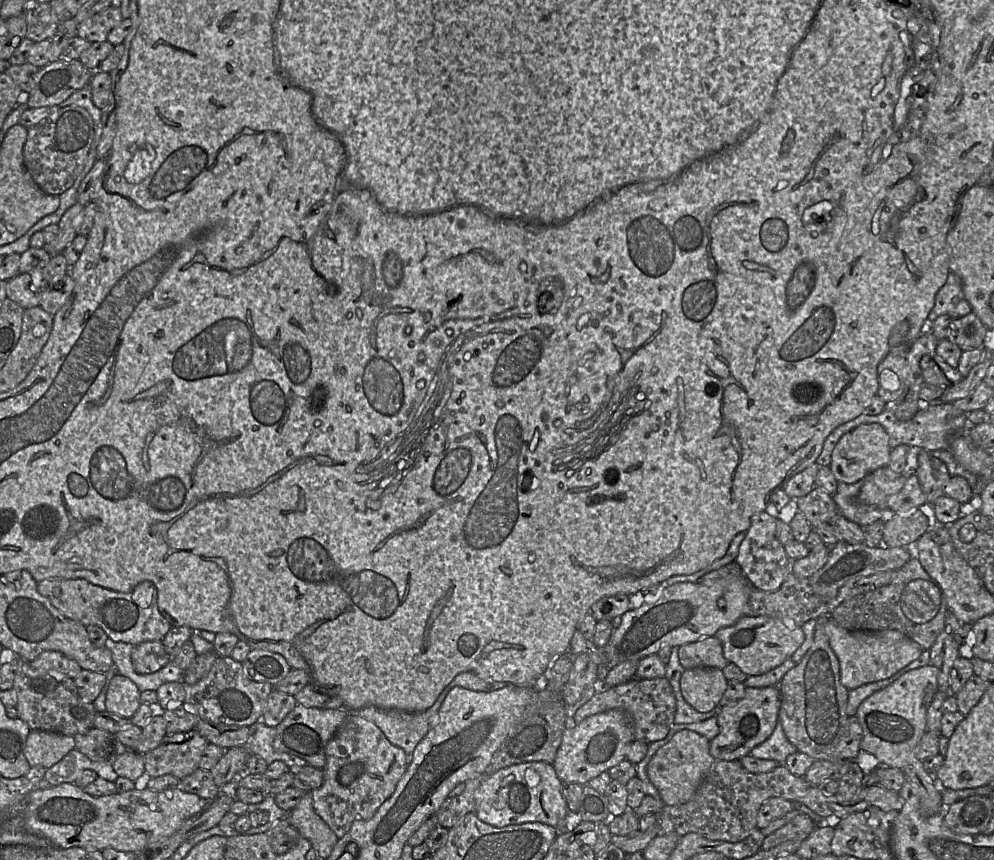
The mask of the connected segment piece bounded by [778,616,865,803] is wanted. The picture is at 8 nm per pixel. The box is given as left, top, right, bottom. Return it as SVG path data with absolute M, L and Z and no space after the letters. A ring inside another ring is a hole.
M828 616L816 619L813 643L800 662L782 678L780 709L778 719L787 739L797 748L815 760L827 760L837 764L841 770L836 794L840 803L850 803L857 792L865 785L865 775L855 760L836 756L836 746L845 729L848 719L846 706L848 689L841 684L840 665L825 633Z

